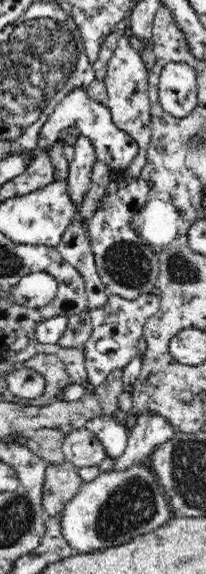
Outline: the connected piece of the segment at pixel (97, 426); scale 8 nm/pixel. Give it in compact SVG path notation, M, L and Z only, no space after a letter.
M101 415L86 422L87 429L97 435L107 458L119 459L128 446L130 425L123 425L112 415Z

